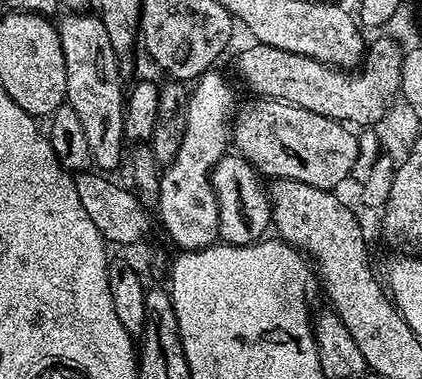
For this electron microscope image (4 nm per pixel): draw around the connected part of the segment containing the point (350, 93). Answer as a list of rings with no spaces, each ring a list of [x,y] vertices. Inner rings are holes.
[[[375,39],[372,43],[370,40],[365,58],[358,69],[330,67],[328,63],[322,63],[313,57],[289,53],[285,49],[273,49],[264,43],[250,46],[236,57],[235,71],[247,82],[249,90],[256,91],[254,94],[264,99],[276,99],[282,103],[297,105],[301,109],[309,109],[309,113],[321,113],[321,117],[338,119],[339,122],[348,125],[356,125],[355,123],[373,125],[385,117],[400,94],[401,67],[405,51],[391,39]]]

